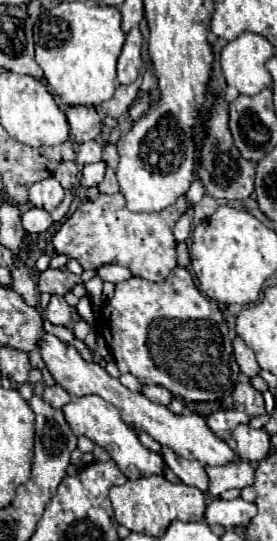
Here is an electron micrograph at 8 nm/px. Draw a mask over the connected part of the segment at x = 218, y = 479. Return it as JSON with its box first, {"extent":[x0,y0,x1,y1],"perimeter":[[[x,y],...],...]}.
{"extent":[205,460,255,496],"perimeter":[[[241,460],[237,464],[227,464],[227,466],[205,466],[207,476],[209,476],[209,494],[219,496],[221,492],[229,488],[245,488],[251,486],[255,480],[255,470],[251,468],[249,462]]]}

